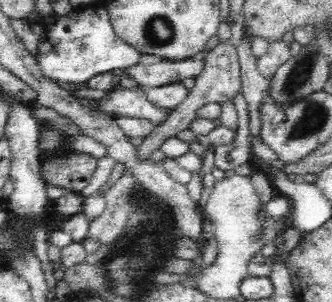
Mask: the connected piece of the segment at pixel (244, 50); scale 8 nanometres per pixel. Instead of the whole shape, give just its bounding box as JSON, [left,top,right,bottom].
[236,33,269,137]

